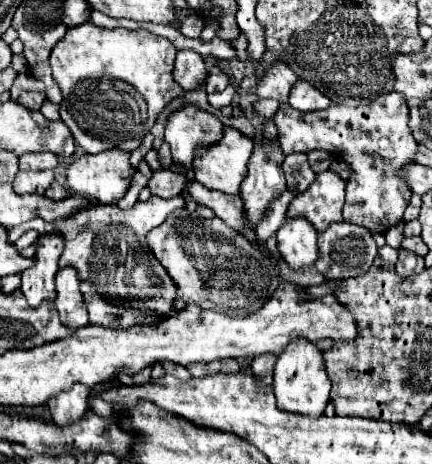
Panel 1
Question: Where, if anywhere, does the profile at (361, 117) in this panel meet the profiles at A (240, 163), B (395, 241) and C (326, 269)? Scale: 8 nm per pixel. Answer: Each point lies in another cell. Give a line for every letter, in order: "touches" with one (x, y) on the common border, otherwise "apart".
A: apart
B: touches (393, 226)
C: touches (358, 224)

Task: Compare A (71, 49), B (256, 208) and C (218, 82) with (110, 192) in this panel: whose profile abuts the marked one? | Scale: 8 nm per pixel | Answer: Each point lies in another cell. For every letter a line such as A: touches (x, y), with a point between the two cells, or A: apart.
A: touches (108, 150)
B: apart
C: apart

